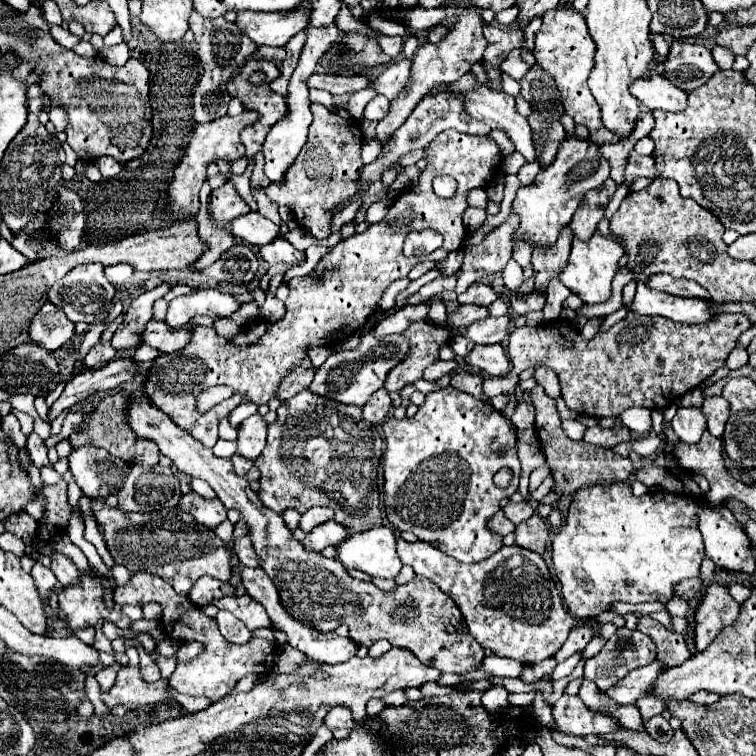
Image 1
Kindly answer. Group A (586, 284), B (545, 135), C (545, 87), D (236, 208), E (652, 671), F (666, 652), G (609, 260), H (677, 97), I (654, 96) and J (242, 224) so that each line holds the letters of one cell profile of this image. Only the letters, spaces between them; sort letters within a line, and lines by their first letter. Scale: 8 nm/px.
A G
B C
D
E
F
H I
J

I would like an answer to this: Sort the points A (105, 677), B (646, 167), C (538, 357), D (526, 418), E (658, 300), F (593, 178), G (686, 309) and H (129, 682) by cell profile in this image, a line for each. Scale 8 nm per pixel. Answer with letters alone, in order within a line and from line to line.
A
B
C
D
E G
F
H

